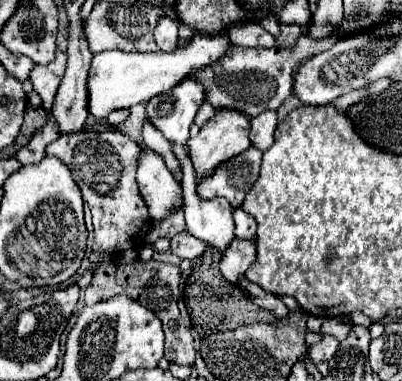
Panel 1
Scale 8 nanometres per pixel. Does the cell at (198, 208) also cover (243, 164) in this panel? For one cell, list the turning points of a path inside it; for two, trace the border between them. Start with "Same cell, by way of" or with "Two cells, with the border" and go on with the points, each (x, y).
Two cells, with the border (197, 184), (197, 192), (202, 199), (212, 200), (215, 198), (219, 198), (221, 200)

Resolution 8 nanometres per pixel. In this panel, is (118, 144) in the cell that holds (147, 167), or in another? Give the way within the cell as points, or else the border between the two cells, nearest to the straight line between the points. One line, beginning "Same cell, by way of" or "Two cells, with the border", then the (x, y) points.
Two cells, with the border (142, 145), (137, 160), (137, 168), (135, 168), (135, 178), (140, 193), (147, 203), (153, 222)

